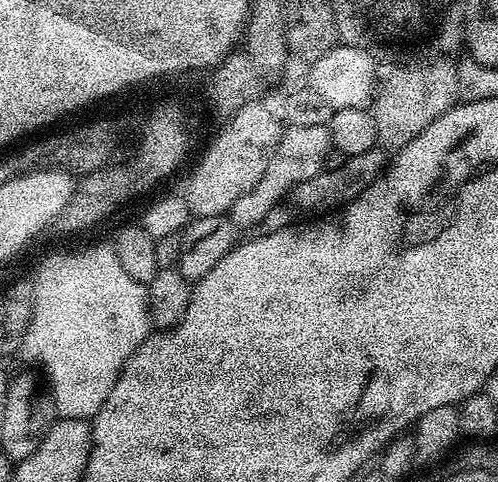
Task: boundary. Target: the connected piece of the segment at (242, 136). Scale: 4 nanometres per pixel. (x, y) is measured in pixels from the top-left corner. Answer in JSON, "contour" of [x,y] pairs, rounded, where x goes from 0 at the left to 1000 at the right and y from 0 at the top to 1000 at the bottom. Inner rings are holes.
{"contour":[[[480,226],[448,261],[450,268],[418,297],[416,311],[402,322],[400,336],[376,367],[371,407],[386,452],[462,444],[468,421],[524,380],[524,363],[532,363],[532,346],[540,346],[548,313],[556,313],[556,297],[564,297],[562,263],[530,226]]]}

